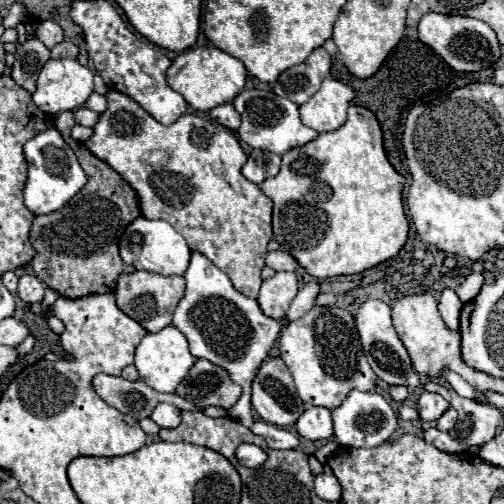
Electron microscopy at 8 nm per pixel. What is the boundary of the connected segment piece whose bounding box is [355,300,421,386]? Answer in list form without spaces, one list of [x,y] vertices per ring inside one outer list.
[[[381,300],[363,302],[355,314],[355,324],[357,324],[357,332],[361,338],[361,346],[367,356],[367,362],[383,382],[403,384],[403,386],[419,386],[421,384],[417,372],[413,370],[411,358],[409,358],[403,342],[399,340],[393,324],[391,324],[391,308],[385,302],[381,302]]]

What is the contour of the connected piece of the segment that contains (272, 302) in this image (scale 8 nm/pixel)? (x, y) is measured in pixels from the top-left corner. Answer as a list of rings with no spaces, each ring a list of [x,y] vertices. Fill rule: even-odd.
[[[277,272],[275,276],[263,280],[261,292],[259,292],[259,306],[261,310],[271,318],[283,318],[291,300],[297,294],[299,280],[295,272]]]

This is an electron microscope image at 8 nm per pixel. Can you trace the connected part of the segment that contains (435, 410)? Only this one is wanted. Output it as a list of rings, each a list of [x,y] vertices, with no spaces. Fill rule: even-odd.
[[[423,392],[417,402],[417,410],[419,410],[421,420],[433,422],[433,420],[439,420],[445,410],[449,410],[449,402],[441,394]]]

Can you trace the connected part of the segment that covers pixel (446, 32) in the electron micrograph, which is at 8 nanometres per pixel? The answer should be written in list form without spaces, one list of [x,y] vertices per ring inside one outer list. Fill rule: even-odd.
[[[429,12],[421,18],[417,32],[419,32],[419,40],[427,44],[433,52],[437,52],[457,72],[469,74],[469,72],[479,72],[483,68],[491,68],[501,56],[501,48],[493,28],[477,18]]]

